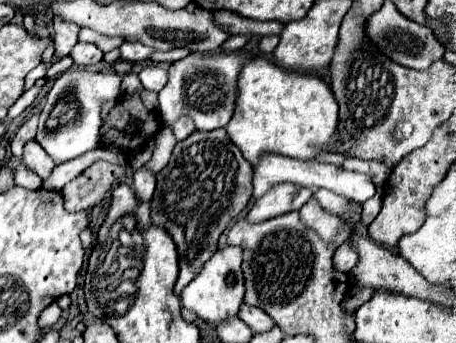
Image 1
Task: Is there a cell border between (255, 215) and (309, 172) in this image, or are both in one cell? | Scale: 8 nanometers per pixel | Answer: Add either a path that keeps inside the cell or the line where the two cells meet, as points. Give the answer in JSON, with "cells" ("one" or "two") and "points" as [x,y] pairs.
{"cells":"two","points":[[255,200],[259,200],[263,195],[266,195],[267,191],[271,190],[271,187],[284,182],[314,189]]}

